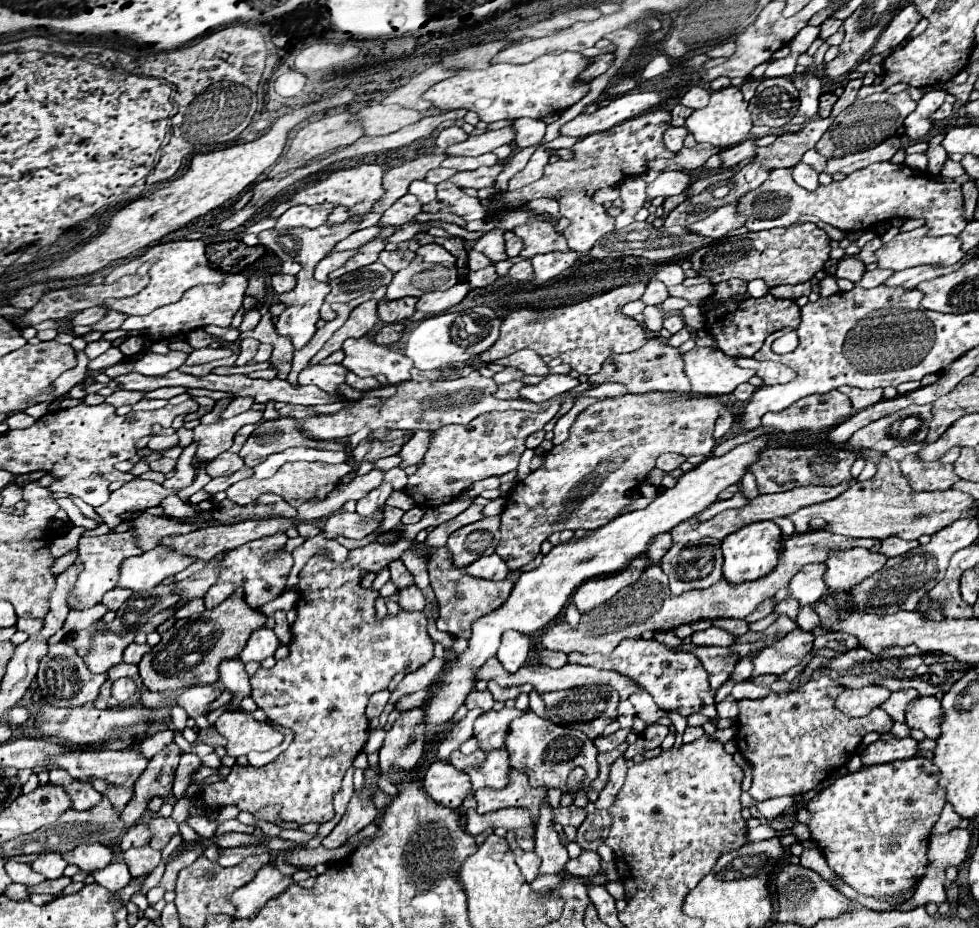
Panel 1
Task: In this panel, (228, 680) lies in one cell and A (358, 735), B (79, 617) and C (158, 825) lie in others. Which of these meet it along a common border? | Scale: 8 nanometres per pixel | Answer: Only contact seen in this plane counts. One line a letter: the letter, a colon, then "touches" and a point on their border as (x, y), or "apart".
A: touches (250, 686)
B: apart
C: apart

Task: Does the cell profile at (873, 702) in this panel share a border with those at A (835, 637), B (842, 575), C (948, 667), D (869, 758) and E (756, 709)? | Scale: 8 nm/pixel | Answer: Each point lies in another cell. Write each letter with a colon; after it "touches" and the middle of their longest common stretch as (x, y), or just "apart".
A: apart
B: apart
C: touches (868, 685)
D: apart
E: touches (849, 716)

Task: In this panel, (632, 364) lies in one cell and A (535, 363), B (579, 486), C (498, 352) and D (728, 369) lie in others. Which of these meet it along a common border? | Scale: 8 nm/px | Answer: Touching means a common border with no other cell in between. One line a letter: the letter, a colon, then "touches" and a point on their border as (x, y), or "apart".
A: apart
B: touches (651, 391)
C: touches (619, 353)
D: touches (686, 373)

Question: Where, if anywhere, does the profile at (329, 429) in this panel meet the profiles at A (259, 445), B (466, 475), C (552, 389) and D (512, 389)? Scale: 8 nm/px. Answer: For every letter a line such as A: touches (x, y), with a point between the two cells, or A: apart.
A: touches (318, 439)
B: touches (489, 412)
C: touches (530, 401)
D: touches (502, 399)

